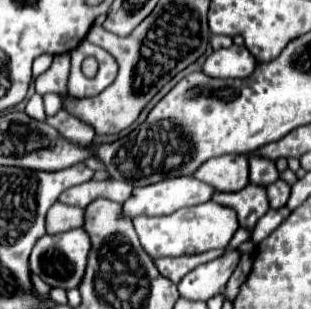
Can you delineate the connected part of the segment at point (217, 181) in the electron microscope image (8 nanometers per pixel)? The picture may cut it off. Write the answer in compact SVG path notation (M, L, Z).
M224 155L210 159L194 173L194 177L210 183L216 191L240 191L248 183L246 155Z

